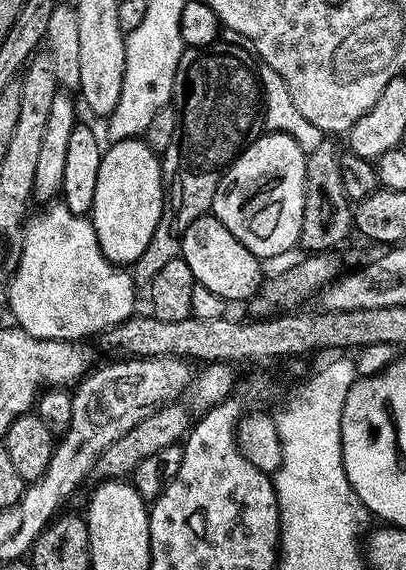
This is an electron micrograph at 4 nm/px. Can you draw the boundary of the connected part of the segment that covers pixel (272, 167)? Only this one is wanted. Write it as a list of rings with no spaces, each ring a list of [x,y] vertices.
[[[263,133],[229,166],[216,188],[214,217],[259,260],[278,258],[299,245],[304,220],[306,155],[292,136]]]

